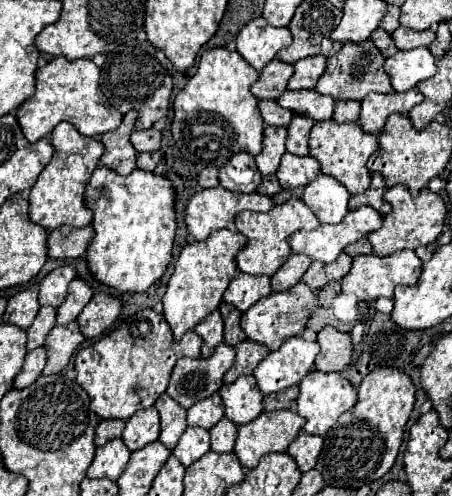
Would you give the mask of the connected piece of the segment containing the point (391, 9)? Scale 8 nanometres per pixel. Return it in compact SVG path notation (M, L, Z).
M388 5L388 13L386 13L386 17L382 19L380 27L384 27L384 29L390 31L390 33L396 31L396 27L400 27L400 7Z

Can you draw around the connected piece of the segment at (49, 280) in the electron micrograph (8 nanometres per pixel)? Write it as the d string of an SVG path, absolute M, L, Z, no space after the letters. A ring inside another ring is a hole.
M62 265L48 273L40 281L40 305L60 307L64 303L64 295L68 293L68 283L76 277L76 269L72 265Z

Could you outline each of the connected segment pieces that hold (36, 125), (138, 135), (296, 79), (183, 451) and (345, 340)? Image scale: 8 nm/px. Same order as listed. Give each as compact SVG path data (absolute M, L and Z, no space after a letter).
M60 55L50 59L50 63L36 73L36 93L18 107L16 117L26 139L34 143L42 137L50 137L54 127L62 121L70 121L82 135L98 137L120 127L124 115L106 103L104 93L100 91L100 69L92 59L84 57L70 61Z
M150 127L148 131L134 131L130 135L132 145L136 147L136 151L158 151L160 149L160 141L162 141L162 131L156 127Z
M316 55L316 57L306 57L294 63L296 73L292 75L288 89L314 89L320 75L326 69L326 57Z
M188 427L184 435L180 437L178 445L174 447L172 455L180 459L184 467L190 467L194 461L198 461L204 453L210 451L210 433L202 427Z
M324 327L318 333L320 353L316 357L316 369L332 373L344 371L348 363L352 363L352 337L350 333L342 333L334 327Z

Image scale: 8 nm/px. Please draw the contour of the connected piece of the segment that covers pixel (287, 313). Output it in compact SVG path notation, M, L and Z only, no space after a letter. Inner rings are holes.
M298 283L296 287L282 291L282 293L272 293L264 299L260 299L258 303L254 303L248 311L242 313L242 329L246 331L248 339L266 345L270 351L280 349L280 345L284 343L284 339L288 337L298 337L304 333L306 329L306 319L310 317L312 309L316 309L320 305L318 295L306 285L306 283Z

